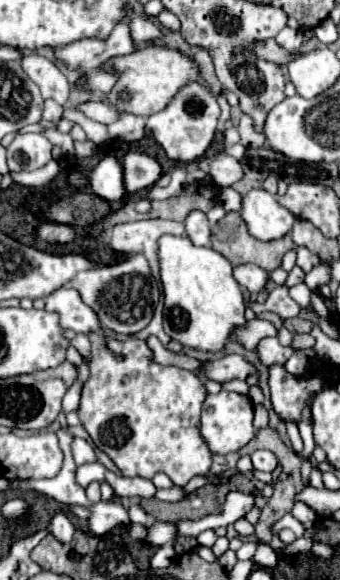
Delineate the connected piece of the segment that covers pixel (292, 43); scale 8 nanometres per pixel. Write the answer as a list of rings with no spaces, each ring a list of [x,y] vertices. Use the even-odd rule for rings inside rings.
[[[284,27],[278,35],[276,35],[276,39],[274,39],[280,47],[284,47],[284,49],[288,49],[288,51],[294,51],[294,49],[298,49],[300,45],[302,45],[302,41],[304,41],[304,35],[302,35],[302,31],[300,29],[290,29],[290,27]]]

